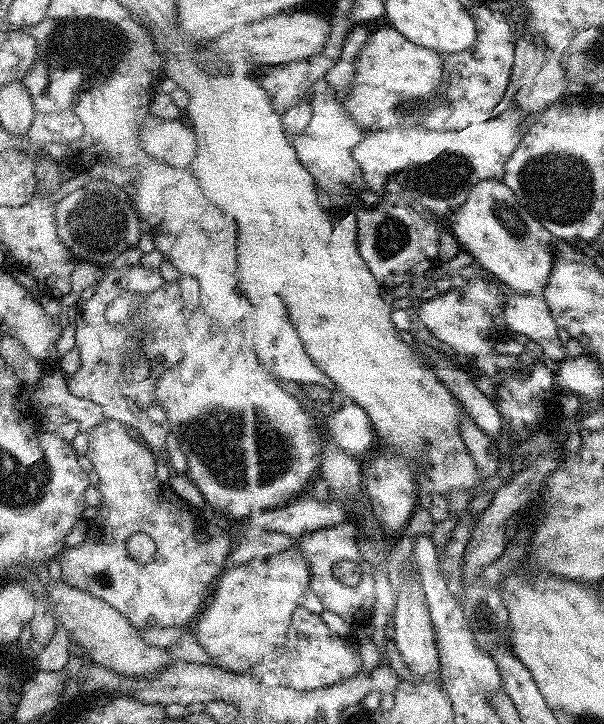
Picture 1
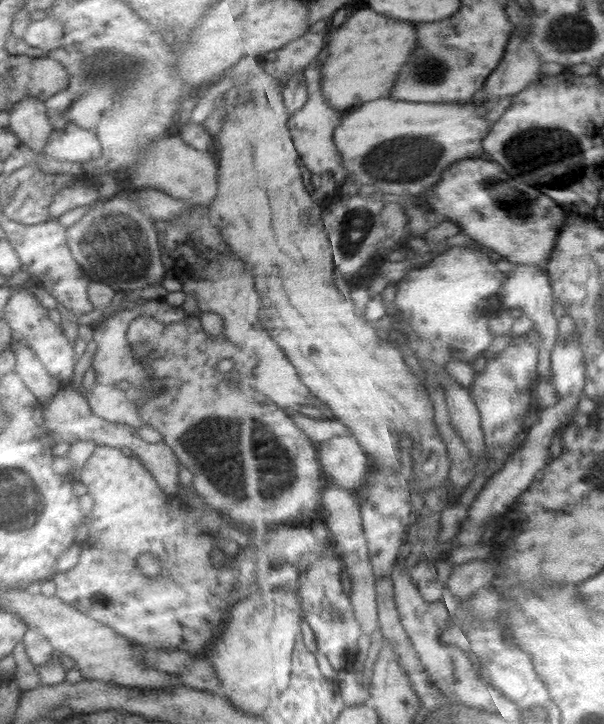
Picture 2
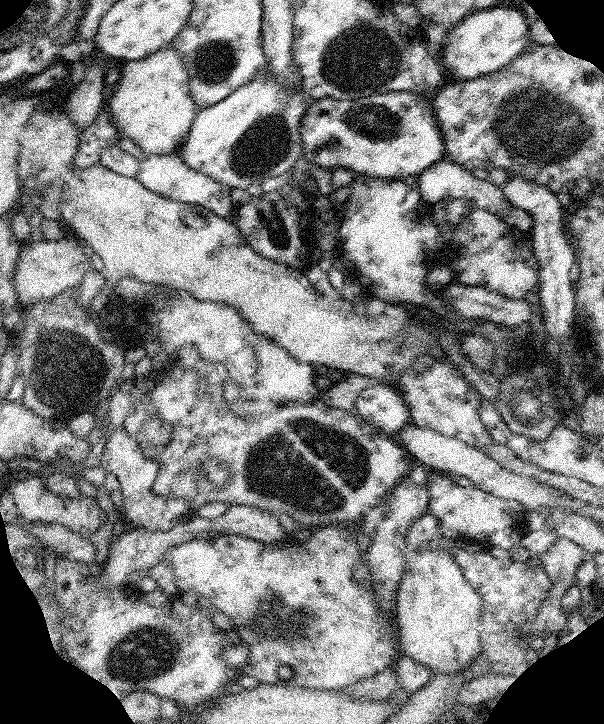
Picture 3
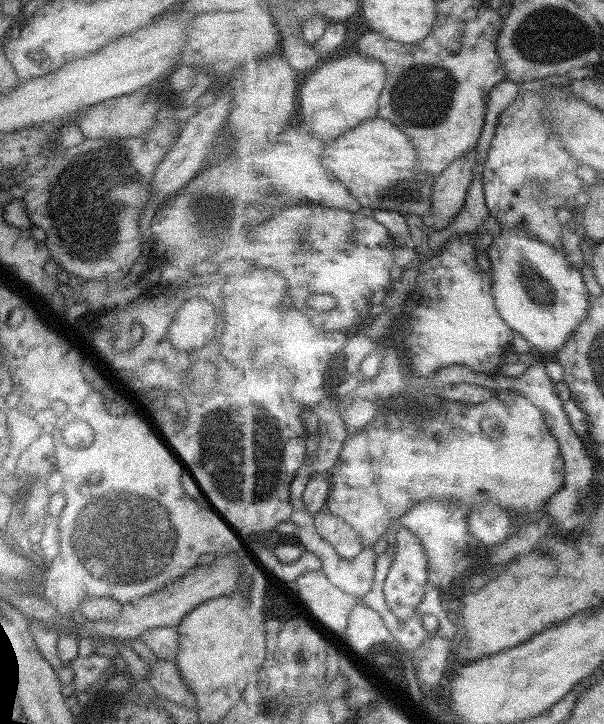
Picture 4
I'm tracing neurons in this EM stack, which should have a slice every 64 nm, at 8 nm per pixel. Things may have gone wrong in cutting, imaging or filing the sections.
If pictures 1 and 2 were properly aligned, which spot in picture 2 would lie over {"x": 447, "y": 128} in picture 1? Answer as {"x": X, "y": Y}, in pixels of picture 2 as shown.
{"x": 432, "y": 98}

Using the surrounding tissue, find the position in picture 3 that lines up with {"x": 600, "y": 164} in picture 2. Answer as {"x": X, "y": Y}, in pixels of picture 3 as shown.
{"x": 407, "y": 28}

